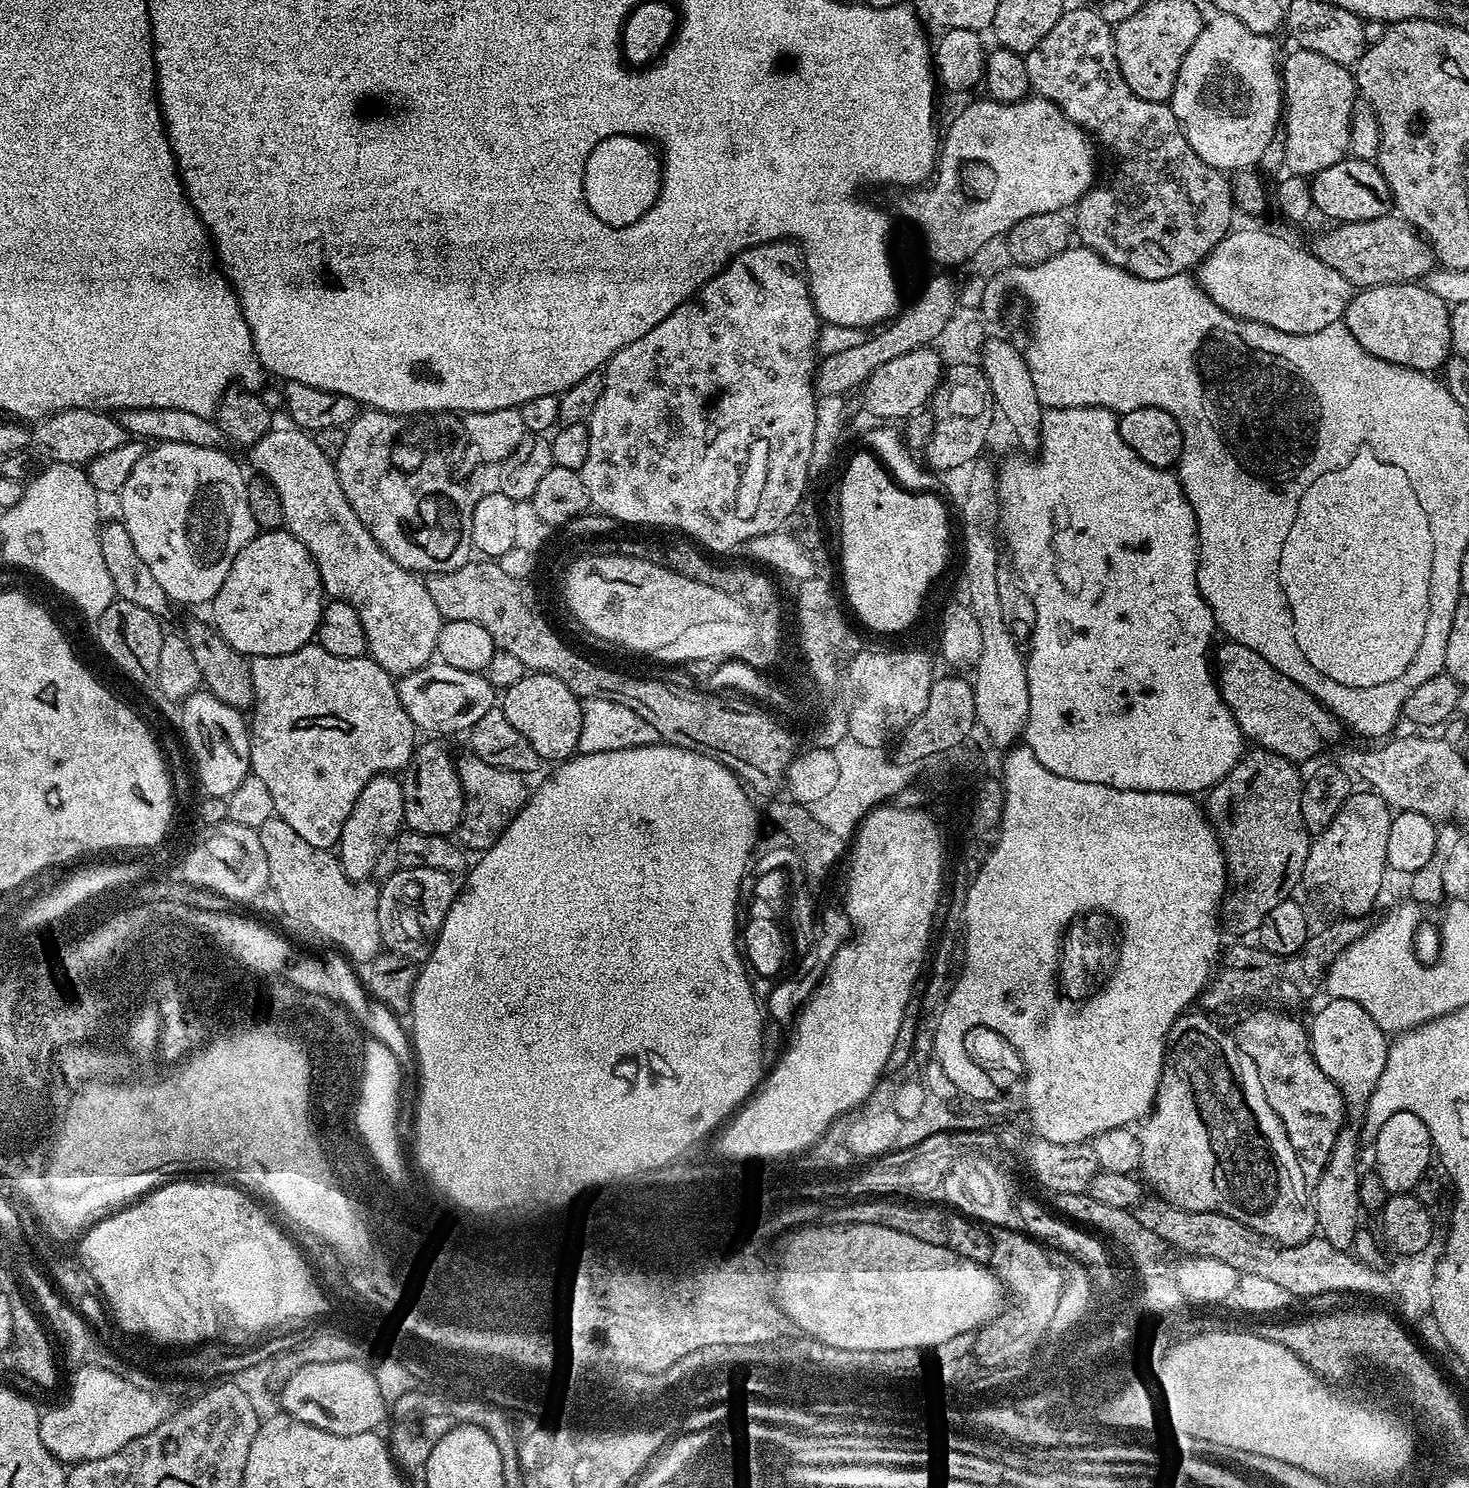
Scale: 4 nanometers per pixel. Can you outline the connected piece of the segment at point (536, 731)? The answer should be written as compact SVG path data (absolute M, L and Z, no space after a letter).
M529 671L514 686L503 689L502 707L510 726L523 734L526 742L538 750L541 761L563 762L580 747L582 710L580 697L574 695L570 686L545 672Z

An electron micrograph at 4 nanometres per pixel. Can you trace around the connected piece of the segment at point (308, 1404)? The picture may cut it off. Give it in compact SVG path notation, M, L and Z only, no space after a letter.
M353 1358L344 1361L314 1362L303 1366L278 1392L279 1407L289 1416L298 1418L318 1430L326 1430L330 1434L349 1436L377 1431L390 1408L376 1381L375 1371L357 1362L358 1360Z

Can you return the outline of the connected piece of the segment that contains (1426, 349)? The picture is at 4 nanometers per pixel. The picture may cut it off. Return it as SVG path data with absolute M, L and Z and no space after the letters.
M1401 282L1399 284L1379 284L1376 288L1361 288L1351 297L1345 308L1342 322L1350 330L1350 334L1354 334L1354 338L1358 338L1358 346L1362 346L1362 350L1366 350L1370 354L1374 354L1378 358L1382 358L1391 364L1397 364L1403 368L1410 370L1418 370L1419 372L1427 372L1436 374L1443 369L1447 363L1449 356L1453 355L1452 351L1452 331L1450 330L1450 318L1452 317L1450 306L1442 298L1438 298L1438 294L1430 294L1430 290L1424 287L1420 282Z

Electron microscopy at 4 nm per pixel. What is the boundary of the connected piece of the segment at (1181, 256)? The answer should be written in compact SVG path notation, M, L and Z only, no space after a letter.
M1069 7L1058 18L1058 22L1054 22L1054 27L1050 30L1050 34L1046 34L1046 38L1042 38L1042 42L1038 42L1038 46L1034 46L1034 50L1023 53L1023 57L1026 62L1026 78L1028 79L1029 89L1035 95L1041 96L1043 100L1052 100L1055 102L1085 132L1098 138L1098 140L1100 136L1101 142L1120 159L1120 173L1113 178L1112 188L1093 186L1088 189L1086 195L1080 200L1080 203L1075 205L1074 213L1076 212L1076 220L1074 216L1074 232L1078 240L1080 236L1079 243L1083 247L1090 249L1091 252L1097 252L1106 262L1110 262L1114 266L1118 266L1138 278L1161 280L1162 278L1170 278L1179 272L1188 272L1189 270L1195 269L1200 261L1208 257L1210 250L1214 250L1214 246L1218 246L1218 242L1222 242L1222 238L1233 231L1233 185L1230 183L1229 177L1221 169L1202 162L1202 158L1198 158L1198 154L1194 154L1190 142L1186 142L1186 134L1182 130L1178 118L1174 118L1174 110L1172 109L1171 103L1162 100L1138 98L1138 94L1134 94L1134 90L1130 90L1130 86L1126 86L1126 78L1122 78L1122 70L1118 66L1118 58L1116 57L1116 34L1113 25L1105 22L1102 14L1095 7Z

